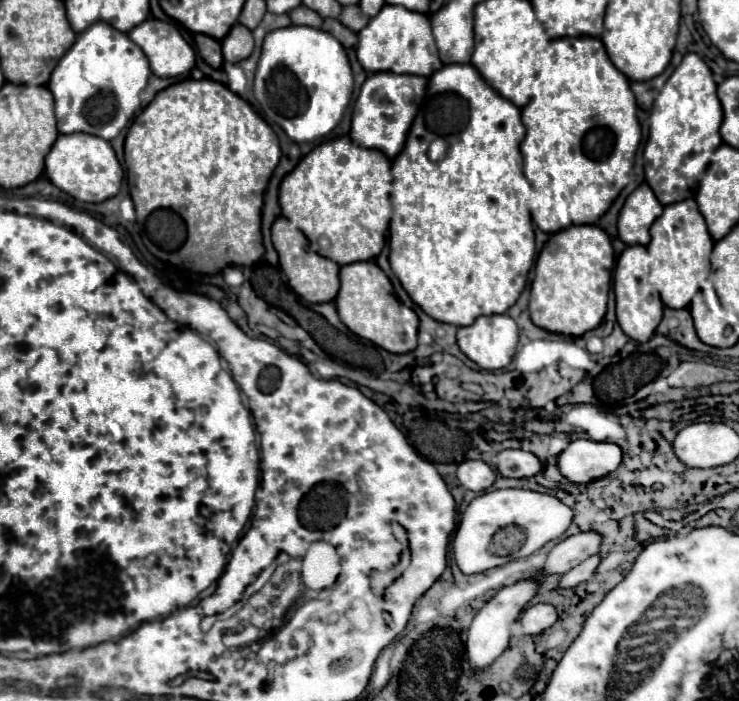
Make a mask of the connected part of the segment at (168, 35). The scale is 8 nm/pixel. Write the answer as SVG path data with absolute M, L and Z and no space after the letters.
M147 18L129 38L143 48L155 76L183 76L195 66L195 52L179 34L179 30L163 20Z

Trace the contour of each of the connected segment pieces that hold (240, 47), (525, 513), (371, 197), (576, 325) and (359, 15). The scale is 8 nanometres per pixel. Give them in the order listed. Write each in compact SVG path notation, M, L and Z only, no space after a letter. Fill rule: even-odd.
M235 24L231 32L221 40L223 46L223 58L227 62L241 62L253 52L253 36L249 28L243 28L243 24Z
M505 488L505 490L485 492L481 496L477 496L467 506L467 510L461 518L461 524L459 524L459 528L453 536L455 562L457 562L457 566L463 574L485 572L485 570L501 566L509 560L533 554L541 546L545 546L549 540L559 538L569 528L571 520L573 520L573 508L569 508L557 496L551 496L551 494L541 494L541 492L533 492L533 490L519 490L519 488ZM509 524L521 526L525 530L525 534L527 534L525 544L511 556L497 556L489 550L491 538L499 528L509 526Z
M339 136L315 146L297 164L297 168L283 178L279 188L279 204L283 216L291 220L307 236L309 246L317 254L337 262L339 266L345 266L377 258L381 248L389 241L389 226L393 212L385 210L383 206L383 202L389 196L389 188L391 188L391 160L381 150L363 148L355 144L349 136Z
M581 224L551 234L535 264L529 312L531 320L549 332L583 336L599 326L607 310L615 252L607 232L597 224Z
M345 6L343 12L341 12L341 16L339 16L339 20L341 20L349 30L353 30L353 32L359 32L359 30L369 22L369 18L363 16L363 12L361 12L359 6Z

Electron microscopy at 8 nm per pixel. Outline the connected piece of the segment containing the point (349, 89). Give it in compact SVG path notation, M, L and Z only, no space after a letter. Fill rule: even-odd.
M277 28L263 40L253 92L265 120L279 124L291 140L319 140L339 124L353 94L353 72L347 52L335 36L321 28Z

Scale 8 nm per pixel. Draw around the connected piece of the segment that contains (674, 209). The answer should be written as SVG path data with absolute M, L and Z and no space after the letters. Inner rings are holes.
M693 198L665 206L663 214L651 226L651 242L647 248L647 270L649 270L649 300L651 286L657 288L667 308L687 308L691 298L699 290L713 290L713 274L723 264L723 256L715 256L715 242L709 236L707 224Z

